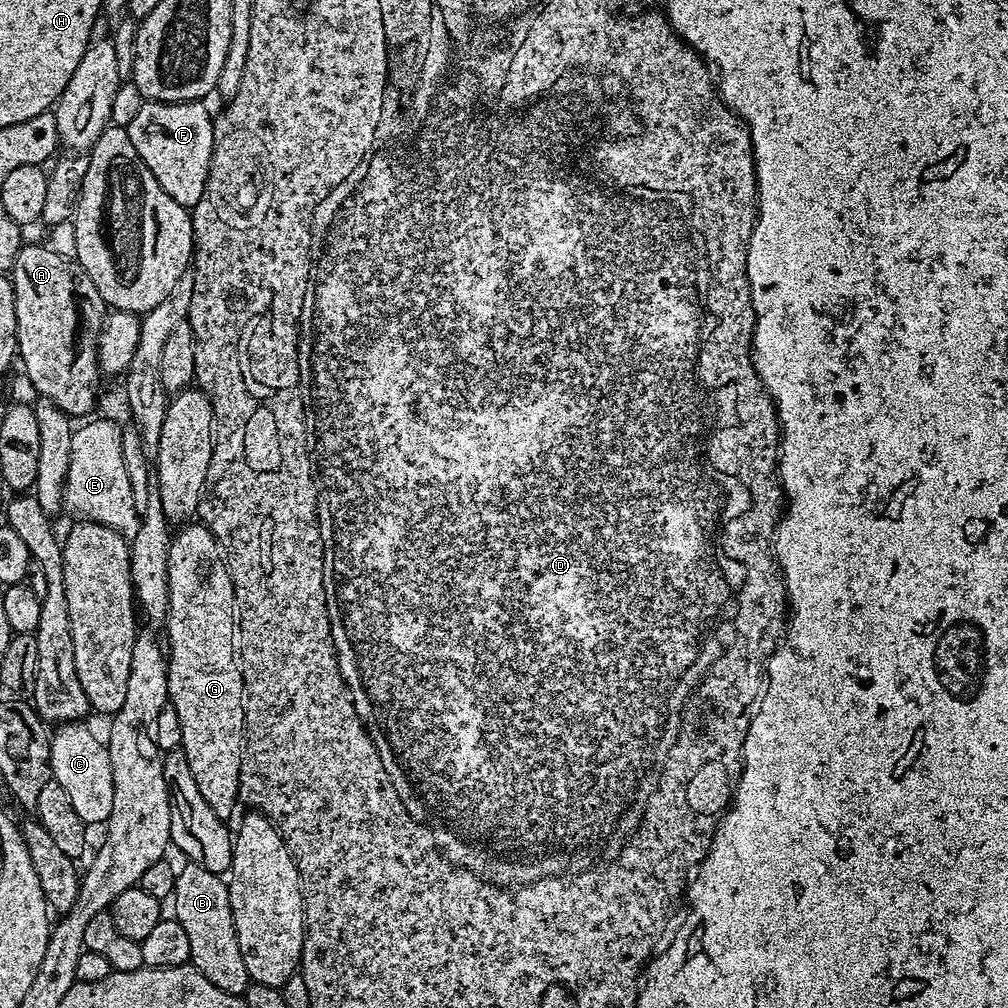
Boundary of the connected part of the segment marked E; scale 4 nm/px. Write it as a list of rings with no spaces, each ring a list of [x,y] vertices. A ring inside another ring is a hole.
[[[91,420],[72,433],[64,508],[77,512],[77,517],[110,526],[130,542],[138,534],[141,515],[134,508],[134,493],[123,461],[122,428],[112,420]]]

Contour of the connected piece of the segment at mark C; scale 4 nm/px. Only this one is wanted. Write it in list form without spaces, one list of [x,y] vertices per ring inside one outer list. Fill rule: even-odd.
[[[84,722],[62,724],[51,733],[52,779],[70,794],[70,802],[85,825],[103,825],[110,818],[110,810],[114,810],[114,774],[110,770],[107,747],[86,725]]]

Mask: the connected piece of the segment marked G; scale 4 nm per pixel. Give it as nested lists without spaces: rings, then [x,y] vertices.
[[[188,522],[173,535],[170,554],[168,555],[168,585],[170,586],[170,602],[168,603],[168,618],[166,621],[166,636],[168,632],[168,644],[166,640],[168,698],[170,707],[178,710],[178,722],[182,726],[182,742],[180,743],[180,748],[186,754],[186,762],[190,762],[190,771],[194,774],[194,782],[198,782],[198,790],[202,794],[202,798],[206,798],[206,803],[214,810],[214,814],[218,814],[220,820],[228,822],[231,821],[232,811],[236,808],[236,800],[238,804],[238,801],[241,799],[240,771],[242,770],[244,737],[246,735],[244,731],[244,673],[238,659],[238,644],[234,639],[238,632],[238,616],[234,611],[236,591],[232,585],[232,575],[228,572],[228,566],[225,557],[222,555],[220,544],[214,538],[214,534],[208,528],[207,524],[203,522]]]

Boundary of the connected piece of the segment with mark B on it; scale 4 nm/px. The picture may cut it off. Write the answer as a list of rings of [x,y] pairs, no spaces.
[[[188,862],[177,871],[176,884],[173,886],[171,899],[176,900],[174,919],[186,930],[186,938],[190,938],[189,961],[193,968],[200,971],[203,976],[210,978],[218,990],[226,990],[226,994],[243,997],[249,986],[246,962],[242,962],[242,950],[238,950],[238,934],[234,930],[234,914],[230,910],[230,894],[223,875],[206,870],[202,866]]]

